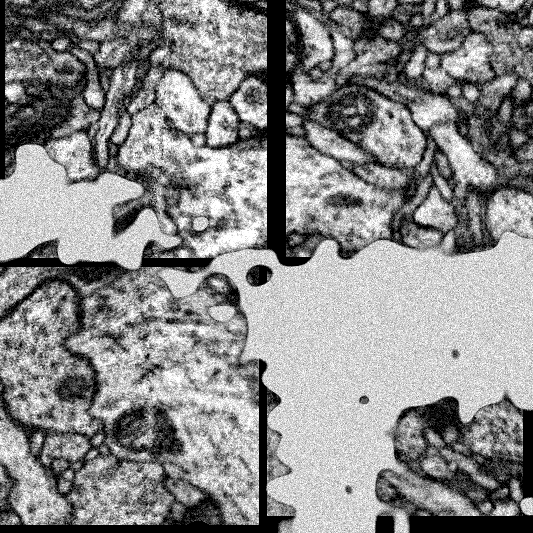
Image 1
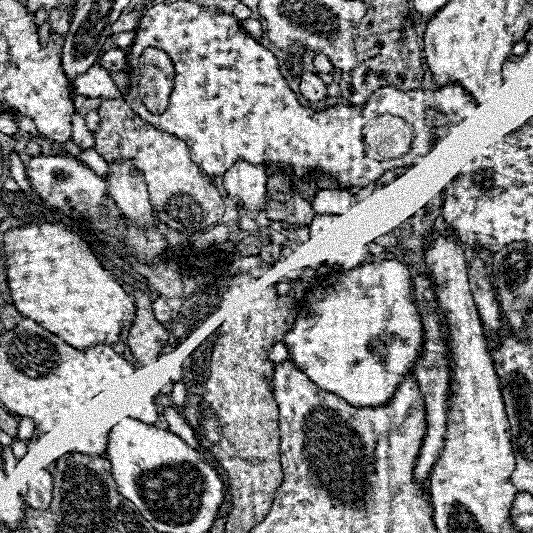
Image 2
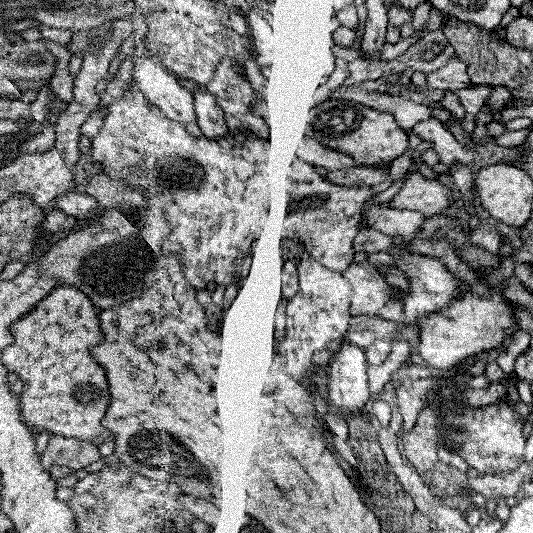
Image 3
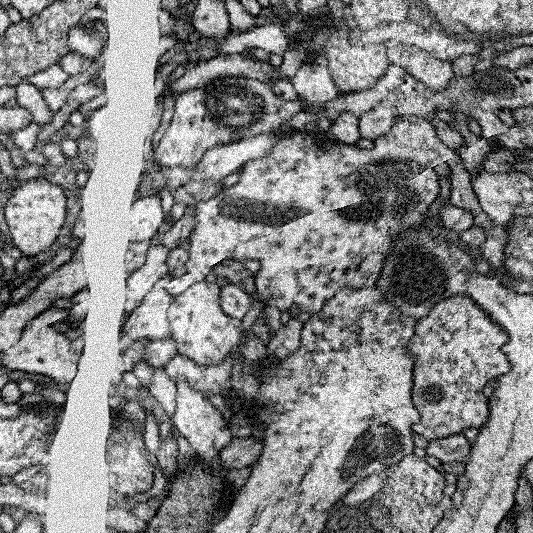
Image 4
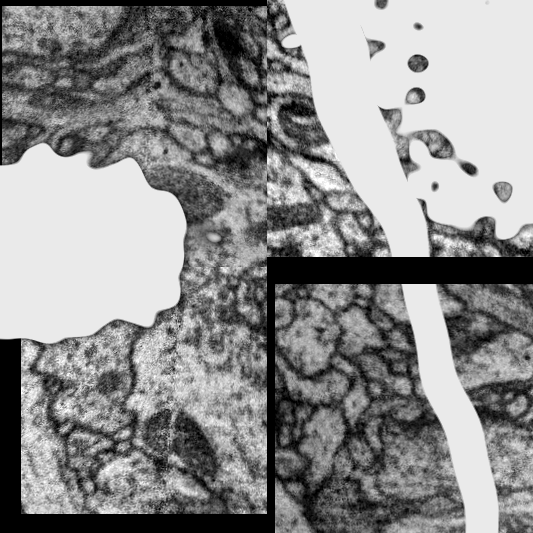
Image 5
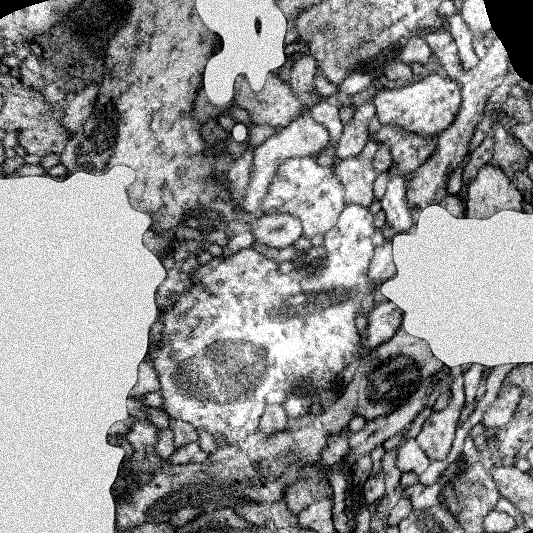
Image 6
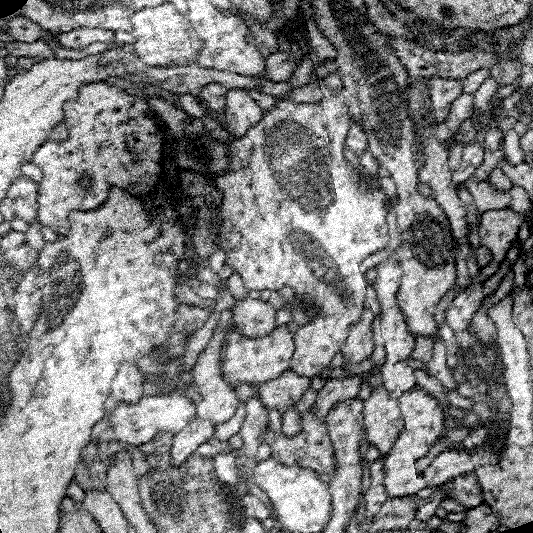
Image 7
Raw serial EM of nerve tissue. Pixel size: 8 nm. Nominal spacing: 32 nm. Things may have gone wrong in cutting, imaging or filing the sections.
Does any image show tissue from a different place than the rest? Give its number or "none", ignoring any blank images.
2

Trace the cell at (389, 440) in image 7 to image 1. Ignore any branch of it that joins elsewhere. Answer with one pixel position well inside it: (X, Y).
(435, 213)

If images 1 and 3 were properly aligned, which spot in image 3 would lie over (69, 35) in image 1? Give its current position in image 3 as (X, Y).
(36, 25)

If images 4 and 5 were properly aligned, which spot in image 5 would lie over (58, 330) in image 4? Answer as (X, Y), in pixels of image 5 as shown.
(483, 343)

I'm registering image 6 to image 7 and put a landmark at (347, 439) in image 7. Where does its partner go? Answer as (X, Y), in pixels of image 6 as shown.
(429, 182)

